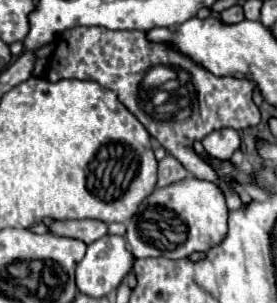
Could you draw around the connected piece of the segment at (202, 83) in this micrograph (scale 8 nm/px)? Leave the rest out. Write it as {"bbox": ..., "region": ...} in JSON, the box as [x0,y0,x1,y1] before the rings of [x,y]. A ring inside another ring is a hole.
{"bbox":[47,27,261,209],"region":[[[75,27],[69,29],[63,37],[65,47],[61,53],[53,55],[53,65],[47,67],[47,79],[59,81],[59,79],[83,79],[83,81],[95,81],[103,89],[115,91],[119,101],[143,123],[143,127],[151,133],[153,139],[157,139],[167,153],[171,153],[175,159],[183,163],[183,167],[197,175],[197,179],[205,179],[215,183],[227,203],[229,209],[239,209],[243,203],[237,193],[231,193],[227,183],[207,165],[195,151],[193,145],[207,137],[207,133],[213,133],[215,129],[247,129],[255,127],[261,117],[259,109],[253,103],[253,89],[255,83],[251,79],[237,79],[237,77],[215,77],[205,67],[199,67],[191,57],[177,51],[171,43],[153,43],[147,39],[147,33],[143,31],[109,31],[103,27]],[[153,53],[155,53],[155,65],[167,65],[167,67],[179,67],[189,75],[189,83],[193,89],[185,89],[185,95],[181,93],[145,93],[141,87],[141,81],[145,73],[153,67]]]}

